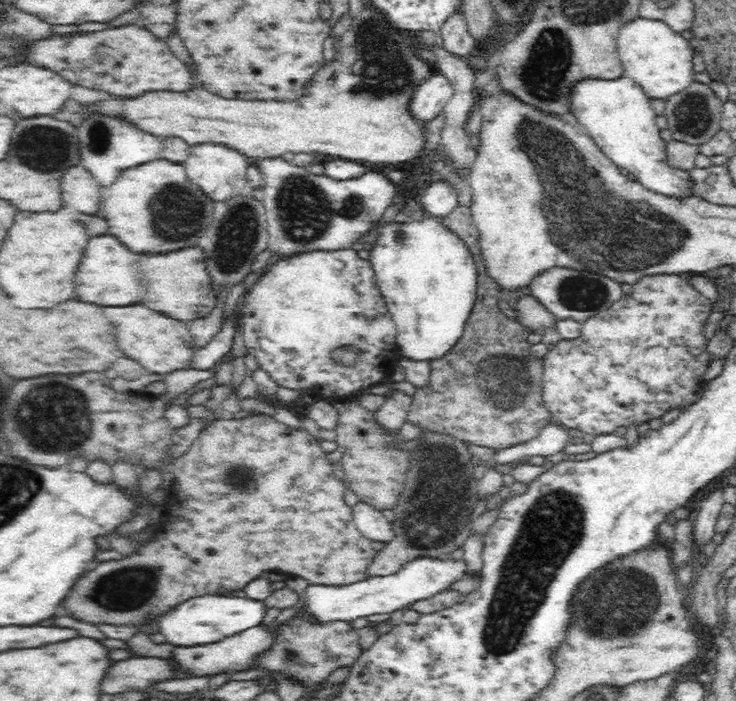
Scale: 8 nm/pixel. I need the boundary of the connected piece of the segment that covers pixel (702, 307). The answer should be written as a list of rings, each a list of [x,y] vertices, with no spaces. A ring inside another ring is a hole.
[[[654,275],[644,278],[644,282],[634,285],[634,292],[624,296],[622,300],[618,300],[608,312],[602,312],[594,318],[590,318],[583,323],[582,334],[575,339],[558,341],[554,348],[547,352],[543,359],[544,377],[543,377],[543,400],[546,408],[551,412],[551,416],[568,430],[579,431],[587,433],[588,435],[606,435],[615,432],[617,428],[629,427],[631,425],[640,425],[646,423],[653,418],[661,417],[665,412],[671,408],[688,406],[693,404],[700,394],[694,394],[701,384],[702,377],[709,367],[708,354],[704,351],[707,339],[703,334],[703,323],[708,315],[712,312],[710,310],[711,302],[707,296],[704,296],[699,290],[694,288],[688,276],[676,275]]]

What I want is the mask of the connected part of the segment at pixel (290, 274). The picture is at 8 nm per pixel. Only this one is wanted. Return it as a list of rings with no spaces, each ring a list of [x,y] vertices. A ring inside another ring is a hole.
[[[357,246],[288,255],[268,266],[249,290],[241,317],[245,346],[279,387],[298,391],[306,389],[334,404],[341,398],[383,383],[382,378],[388,378],[388,374],[370,374],[368,368],[382,368],[384,354],[390,364],[397,359],[396,352],[392,350],[392,342],[397,338],[397,326],[378,288],[373,268],[367,260],[360,259],[356,250]],[[342,344],[359,348],[358,366],[343,368],[335,364],[333,352]]]

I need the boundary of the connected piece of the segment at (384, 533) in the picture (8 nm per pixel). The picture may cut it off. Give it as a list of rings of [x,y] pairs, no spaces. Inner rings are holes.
[[[360,501],[351,511],[354,523],[367,538],[389,543],[395,537],[390,521],[376,507]]]

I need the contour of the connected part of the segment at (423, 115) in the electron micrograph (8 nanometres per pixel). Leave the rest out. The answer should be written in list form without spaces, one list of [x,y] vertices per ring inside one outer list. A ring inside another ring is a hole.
[[[434,74],[418,86],[413,98],[413,112],[424,122],[432,120],[454,95],[455,88],[448,77]]]

